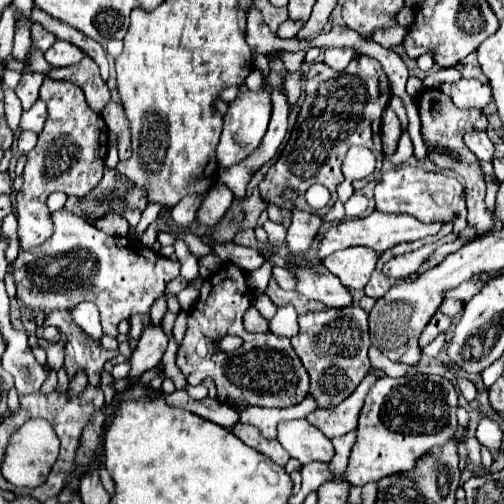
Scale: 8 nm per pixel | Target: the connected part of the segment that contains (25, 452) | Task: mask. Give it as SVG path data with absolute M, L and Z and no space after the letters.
M30 419L18 431L10 435L10 441L6 445L4 461L2 461L2 475L8 483L14 487L38 487L46 481L56 457L58 457L60 441L54 433L54 427L46 419Z

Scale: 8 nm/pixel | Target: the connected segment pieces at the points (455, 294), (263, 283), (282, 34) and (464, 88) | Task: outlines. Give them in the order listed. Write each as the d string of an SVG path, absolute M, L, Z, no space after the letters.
M470 279L470 281L466 281L466 283L462 283L462 285L458 285L458 287L450 289L450 291L446 291L446 293L444 293L444 299L452 297L452 299L460 299L460 301L470 301L484 285L486 285L484 281L472 281L472 279Z
M265 262L259 269L247 273L247 284L253 293L262 293L262 287L266 290L273 266L273 263Z
M286 20L278 27L275 34L281 39L290 39L297 35L302 26L303 25L300 23L300 21L295 22Z
M460 79L456 83L442 83L442 93L450 95L454 105L460 109L484 109L492 101L492 91L488 85L480 83L478 79Z

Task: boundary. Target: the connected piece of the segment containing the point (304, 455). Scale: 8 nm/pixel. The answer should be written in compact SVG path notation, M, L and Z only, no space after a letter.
M306 419L280 421L276 439L288 451L288 455L298 459L302 465L312 463L312 461L328 463L332 459L332 455L334 455L330 439L326 439Z

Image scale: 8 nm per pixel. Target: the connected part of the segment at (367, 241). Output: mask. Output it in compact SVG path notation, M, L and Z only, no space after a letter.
M374 211L372 215L368 215L364 219L346 219L346 221L340 221L336 225L332 225L324 233L324 237L322 237L320 245L318 245L316 255L318 255L318 259L324 259L324 257L328 257L334 251L356 247L356 245L368 247L368 249L372 249L376 253L384 253L386 249L390 249L390 247L394 247L398 243L432 237L440 229L442 229L442 223L420 223L416 217L410 217L410 215L388 215L388 213Z

